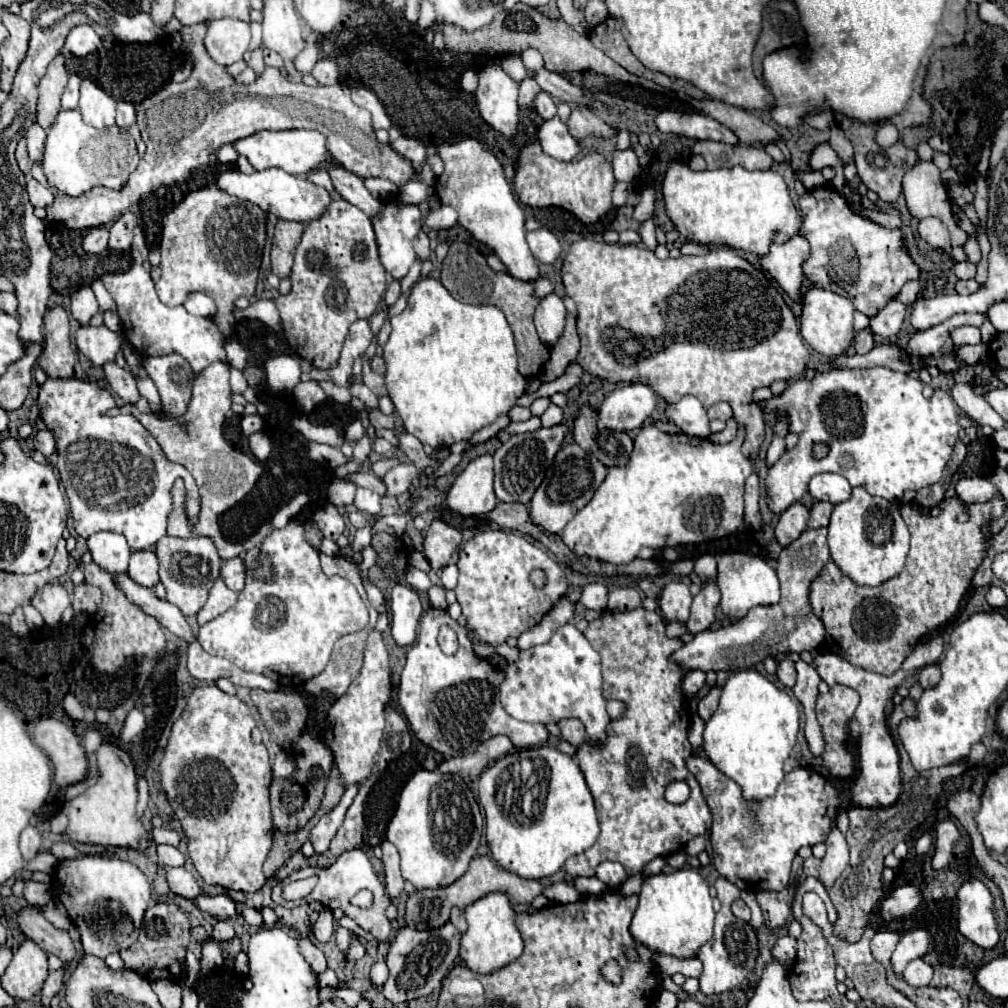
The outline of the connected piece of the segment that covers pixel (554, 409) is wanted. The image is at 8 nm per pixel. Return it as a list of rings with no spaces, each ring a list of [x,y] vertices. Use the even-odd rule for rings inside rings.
[[[551,403],[540,419],[543,427],[560,424],[563,421],[563,410]]]

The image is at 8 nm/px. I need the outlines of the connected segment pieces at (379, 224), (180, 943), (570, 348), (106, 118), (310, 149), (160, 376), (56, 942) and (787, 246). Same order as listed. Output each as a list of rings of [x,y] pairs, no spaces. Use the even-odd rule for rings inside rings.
[[[390,199],[386,203],[382,203],[382,211],[378,217],[372,217],[372,227],[376,233],[376,241],[378,241],[378,255],[380,261],[384,265],[384,269],[394,277],[394,279],[402,279],[408,269],[412,267],[412,263],[416,261],[412,243],[416,239],[416,235],[422,231],[422,211],[418,205],[408,205],[408,203],[400,203],[398,199]]]
[[[156,903],[144,913],[138,941],[120,951],[126,969],[142,975],[148,981],[170,979],[182,983],[186,975],[186,947],[190,943],[190,921],[174,903]]]
[[[568,313],[566,327],[558,337],[556,345],[550,349],[550,359],[544,363],[544,369],[540,375],[542,383],[550,383],[560,375],[564,375],[568,365],[576,361],[578,353],[580,353],[580,337],[576,333],[576,317]]]
[[[82,79],[78,107],[84,117],[84,123],[98,127],[98,129],[114,125],[114,115],[116,115],[114,97],[110,97],[102,87],[98,87],[90,79]]]
[[[260,131],[250,137],[238,139],[232,147],[244,155],[256,171],[264,171],[270,167],[280,167],[292,175],[304,175],[318,165],[324,165],[332,155],[324,147],[324,137],[318,131]]]
[[[170,353],[162,357],[146,357],[142,365],[158,387],[158,393],[162,397],[162,411],[170,415],[184,413],[190,401],[194,379],[190,363],[182,355]]]
[[[22,907],[16,913],[16,923],[26,939],[36,941],[46,953],[56,955],[60,961],[72,961],[74,959],[74,945],[66,931],[54,929],[50,921],[46,921],[44,913],[38,907]]]
[[[794,235],[784,243],[772,243],[770,251],[760,257],[760,265],[768,271],[778,285],[792,297],[800,299],[802,287],[802,261],[808,257],[808,241],[802,235]]]

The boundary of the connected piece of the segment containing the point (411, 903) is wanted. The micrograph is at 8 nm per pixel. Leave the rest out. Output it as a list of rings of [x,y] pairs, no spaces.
[[[474,857],[470,861],[470,869],[452,885],[448,887],[438,887],[438,889],[420,889],[414,891],[408,901],[406,901],[406,913],[404,913],[404,923],[410,929],[418,929],[418,931],[428,931],[428,929],[440,929],[442,925],[446,925],[450,921],[450,909],[454,905],[458,907],[468,907],[470,903],[474,903],[476,899],[484,897],[486,893],[492,891],[504,891],[510,893],[510,901],[514,901],[516,905],[520,903],[532,903],[534,897],[538,897],[542,893],[542,883],[540,881],[528,881],[522,879],[506,869],[502,869],[500,865],[496,865],[490,857]]]

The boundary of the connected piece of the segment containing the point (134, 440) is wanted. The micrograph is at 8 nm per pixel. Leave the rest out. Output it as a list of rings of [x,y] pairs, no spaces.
[[[48,377],[40,385],[36,405],[40,409],[42,421],[56,437],[58,471],[60,471],[60,479],[66,489],[66,495],[70,499],[70,509],[72,509],[74,527],[78,535],[86,539],[96,531],[112,531],[112,533],[124,535],[132,549],[154,547],[160,541],[160,537],[166,535],[166,519],[172,509],[170,487],[176,481],[176,477],[182,477],[190,487],[194,483],[194,477],[190,475],[190,471],[180,463],[168,461],[158,441],[146,431],[146,427],[136,417],[132,415],[106,417],[104,413],[116,407],[116,399],[96,381],[78,379],[78,377],[70,377],[70,379]]]

